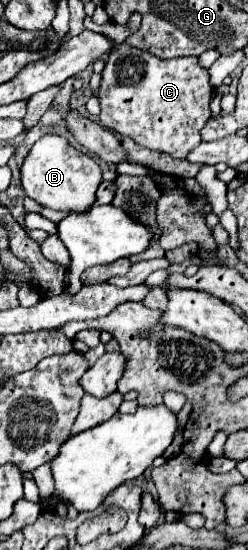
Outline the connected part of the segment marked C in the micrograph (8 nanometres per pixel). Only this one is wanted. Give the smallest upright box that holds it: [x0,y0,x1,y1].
[96,43,212,159]

